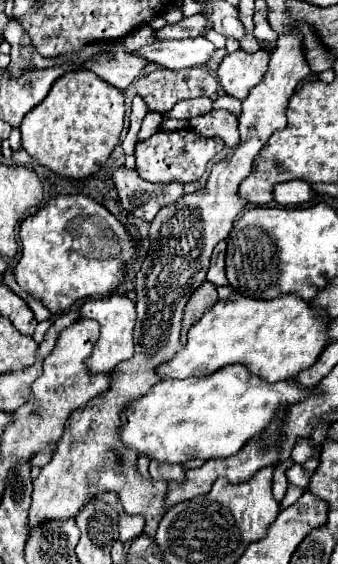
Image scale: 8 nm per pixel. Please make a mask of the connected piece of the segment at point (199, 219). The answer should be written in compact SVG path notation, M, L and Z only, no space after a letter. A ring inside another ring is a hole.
M300 33L280 35L278 47L270 55L270 67L268 67L268 73L264 75L264 81L260 81L260 85L252 87L250 95L242 103L242 113L238 117L240 143L234 149L230 149L228 155L222 161L218 161L212 167L212 173L210 173L204 189L198 189L196 193L184 195L176 203L166 205L164 209L160 209L160 213L150 223L150 229L148 229L150 247L148 247L148 253L142 261L140 271L136 273L136 293L138 293L136 311L138 311L138 319L136 319L136 327L134 327L134 345L136 345L134 357L116 365L112 385L106 393L98 395L86 407L76 409L68 417L64 437L60 439L60 445L56 447L56 453L54 453L52 461L48 465L44 465L38 479L34 479L32 505L30 505L30 513L28 513L28 527L30 529L34 529L36 525L40 525L44 521L54 521L54 519L56 521L66 521L66 519L74 517L82 509L82 505L90 501L90 497L94 497L98 493L104 493L104 491L114 491L114 493L118 493L120 503L122 503L122 507L128 515L142 515L146 519L144 533L148 537L154 537L156 527L158 527L158 523L164 515L164 499L166 499L168 485L166 485L166 481L146 481L146 479L140 477L140 473L136 469L136 453L132 453L132 449L124 449L124 445L120 445L120 415L122 415L124 407L130 401L134 401L136 397L144 397L144 393L148 393L148 389L152 385L162 381L162 377L156 377L156 369L164 361L170 361L176 355L176 351L182 349L178 337L180 337L180 321L182 321L182 313L184 313L184 307L188 303L188 297L206 281L206 273L208 273L208 265L210 265L210 257L212 257L214 247L222 239L228 237L234 219L248 205L246 201L242 201L238 197L238 185L248 177L254 157L266 145L270 135L276 129L284 129L288 101L290 101L296 85L300 81L304 81L308 75L310 75L310 67L304 59L304 53L302 53L302 35ZM114 451L116 451L116 455L122 457L122 465L118 463Z

